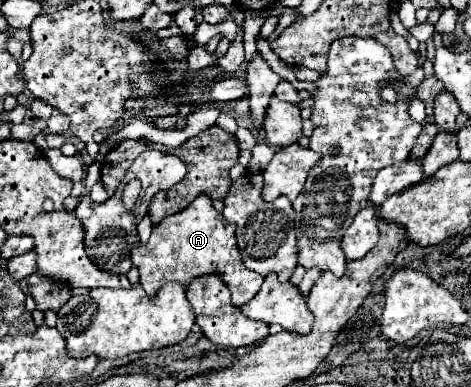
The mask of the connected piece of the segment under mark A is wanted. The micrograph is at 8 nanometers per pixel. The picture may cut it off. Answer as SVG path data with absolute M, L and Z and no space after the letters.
M200 194L182 212L166 216L160 224L154 226L150 240L136 246L130 254L134 266L140 270L140 284L146 294L154 296L168 282L180 282L188 286L192 278L216 272L224 276L224 282L232 292L234 306L242 306L252 300L252 296L256 296L256 292L260 290L264 278L244 268L234 230L236 226L224 220L224 216L212 206L212 200L206 194Z

